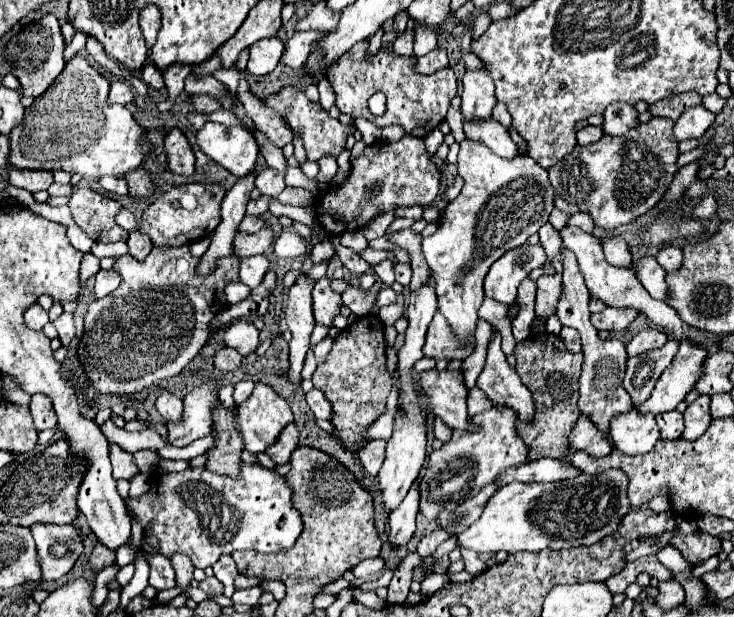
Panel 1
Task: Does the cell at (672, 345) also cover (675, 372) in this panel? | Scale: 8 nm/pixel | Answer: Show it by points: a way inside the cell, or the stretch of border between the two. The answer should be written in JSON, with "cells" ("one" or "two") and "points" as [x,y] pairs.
{"cells":"two","points":[[638,407],[645,400],[648,400],[649,396],[653,393],[657,380],[665,371],[665,368],[669,366],[673,356],[679,351],[680,343]]}

